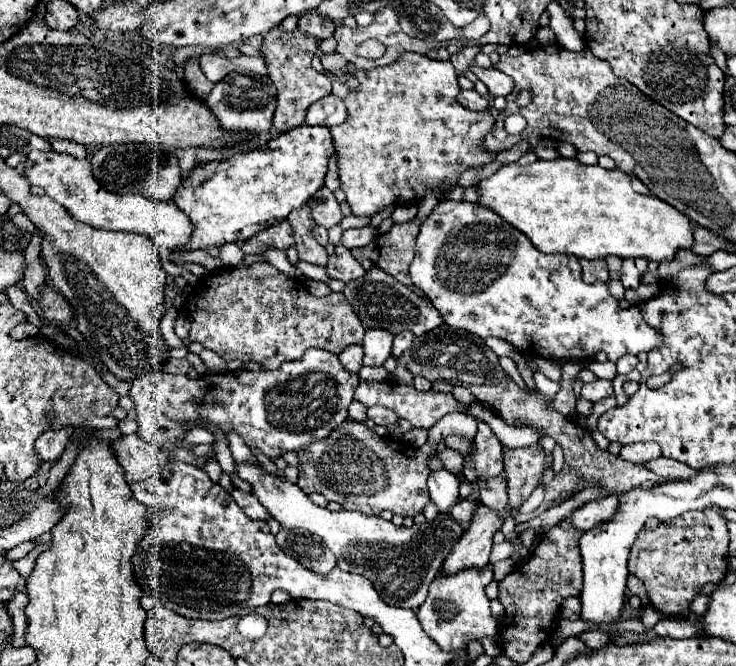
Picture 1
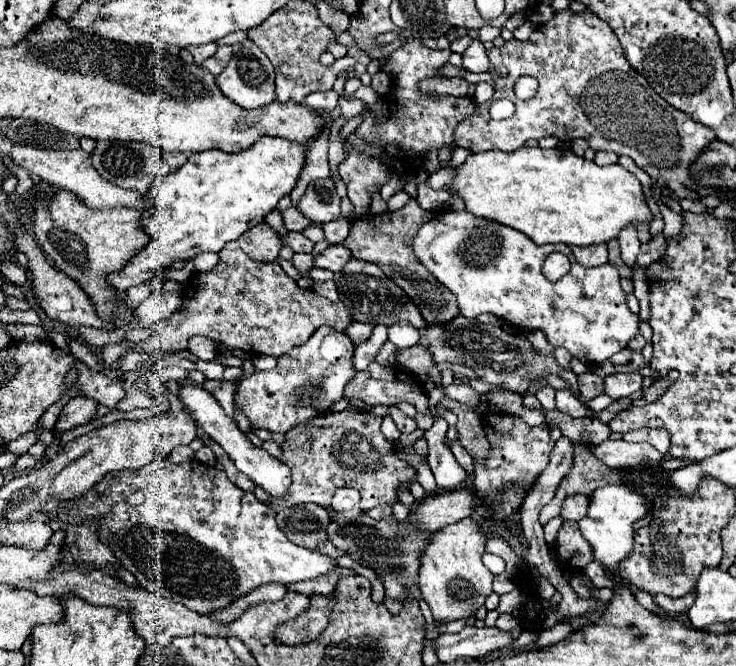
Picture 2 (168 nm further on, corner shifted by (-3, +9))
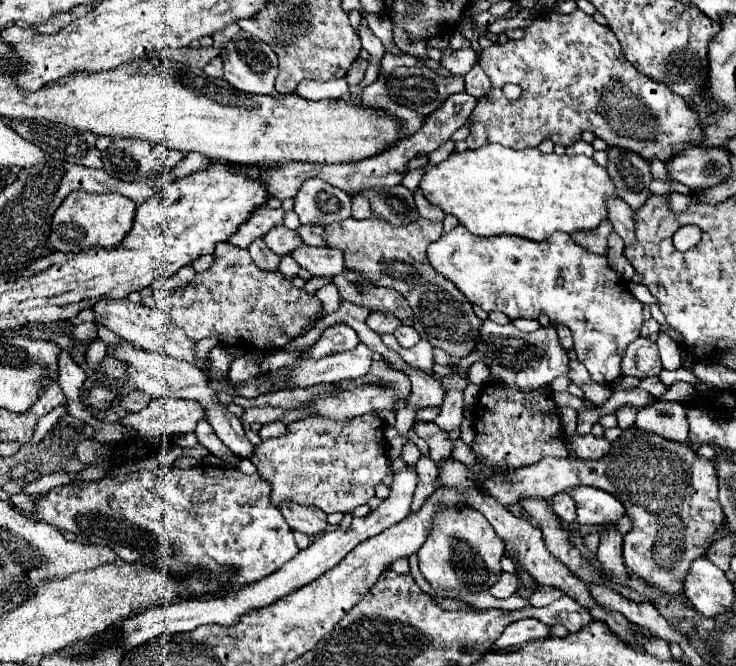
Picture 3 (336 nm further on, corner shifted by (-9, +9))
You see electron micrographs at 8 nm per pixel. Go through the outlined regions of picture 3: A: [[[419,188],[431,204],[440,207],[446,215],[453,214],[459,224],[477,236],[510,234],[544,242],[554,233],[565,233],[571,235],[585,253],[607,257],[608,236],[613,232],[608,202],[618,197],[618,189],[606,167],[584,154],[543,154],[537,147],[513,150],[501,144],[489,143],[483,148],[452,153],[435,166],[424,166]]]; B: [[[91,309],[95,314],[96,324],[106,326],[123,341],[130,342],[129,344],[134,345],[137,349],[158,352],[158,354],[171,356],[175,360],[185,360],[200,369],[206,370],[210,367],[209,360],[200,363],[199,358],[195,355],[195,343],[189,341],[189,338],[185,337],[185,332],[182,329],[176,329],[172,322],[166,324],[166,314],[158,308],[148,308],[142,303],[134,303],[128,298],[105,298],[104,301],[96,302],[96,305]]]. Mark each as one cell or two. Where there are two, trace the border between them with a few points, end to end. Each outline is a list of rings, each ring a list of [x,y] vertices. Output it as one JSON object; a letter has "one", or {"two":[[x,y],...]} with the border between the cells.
{"A":{"two":[[608,221],[605,220],[593,231],[575,232],[571,235]]},"B":"one"}

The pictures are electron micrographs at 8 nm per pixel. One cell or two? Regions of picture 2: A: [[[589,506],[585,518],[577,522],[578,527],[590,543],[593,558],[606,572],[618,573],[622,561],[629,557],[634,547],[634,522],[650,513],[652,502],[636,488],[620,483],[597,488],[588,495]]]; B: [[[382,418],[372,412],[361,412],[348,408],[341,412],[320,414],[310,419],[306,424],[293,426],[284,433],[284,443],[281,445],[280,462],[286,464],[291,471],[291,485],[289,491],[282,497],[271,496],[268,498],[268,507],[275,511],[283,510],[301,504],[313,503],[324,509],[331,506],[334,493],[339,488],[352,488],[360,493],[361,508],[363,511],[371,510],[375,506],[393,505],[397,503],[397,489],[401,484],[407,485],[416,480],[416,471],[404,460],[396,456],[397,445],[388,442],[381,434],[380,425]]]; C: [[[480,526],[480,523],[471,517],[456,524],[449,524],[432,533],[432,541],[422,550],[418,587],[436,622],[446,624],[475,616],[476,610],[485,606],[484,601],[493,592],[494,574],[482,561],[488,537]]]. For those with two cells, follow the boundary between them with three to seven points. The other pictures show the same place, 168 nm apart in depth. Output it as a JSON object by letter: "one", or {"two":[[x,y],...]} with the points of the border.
{"A":"one","B":"one","C":"one"}

